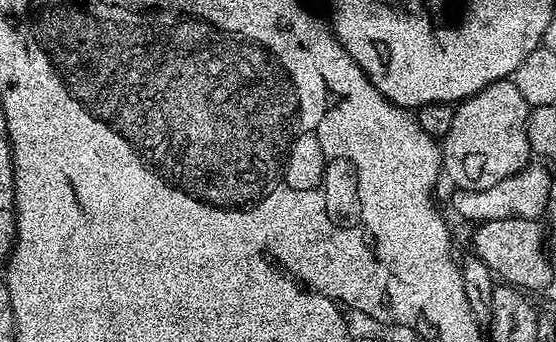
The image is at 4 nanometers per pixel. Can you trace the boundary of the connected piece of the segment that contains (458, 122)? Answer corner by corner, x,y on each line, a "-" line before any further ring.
511,79
499,80
455,105
450,130
442,139
442,172
453,180
457,189
466,191
486,190
515,172
522,171
530,163
526,122
530,107

